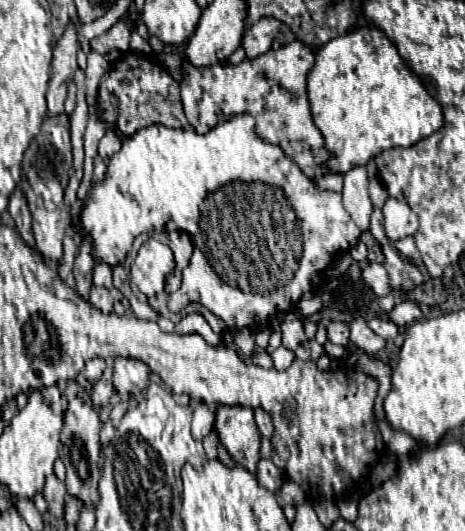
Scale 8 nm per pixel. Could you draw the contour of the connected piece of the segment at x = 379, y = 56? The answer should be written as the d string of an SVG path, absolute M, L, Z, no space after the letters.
M356 28L344 36L332 38L316 52L316 64L308 72L308 100L314 124L324 136L324 148L330 158L322 164L330 174L346 174L354 166L366 166L370 158L382 150L396 146L412 146L420 138L440 130L442 110L440 104L424 90L420 78L402 62L394 44L378 28Z

